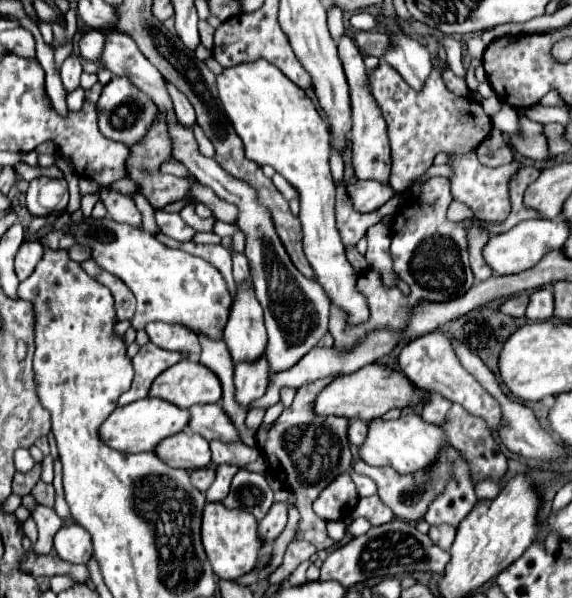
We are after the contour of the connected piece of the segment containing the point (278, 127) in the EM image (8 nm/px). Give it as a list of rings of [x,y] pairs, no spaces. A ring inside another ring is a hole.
[[[265,59],[241,63],[217,75],[217,89],[227,117],[245,145],[247,159],[257,165],[271,165],[299,193],[299,219],[303,225],[303,251],[311,263],[319,285],[327,291],[331,303],[349,313],[349,323],[361,323],[369,317],[365,297],[357,293],[357,273],[345,257],[341,237],[335,227],[335,183],[329,171],[331,137],[313,101],[301,87],[289,81],[275,65]]]

